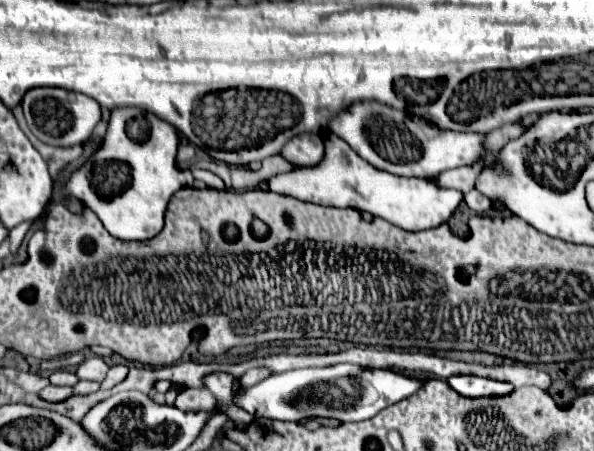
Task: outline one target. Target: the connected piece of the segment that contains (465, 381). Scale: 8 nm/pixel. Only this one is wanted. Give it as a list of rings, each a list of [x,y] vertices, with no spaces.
[[[450,376],[446,380],[452,390],[456,390],[460,396],[466,398],[482,398],[482,396],[506,396],[508,392],[514,390],[512,384],[508,382],[498,382],[498,380],[488,380],[488,378],[478,378],[478,376]]]

